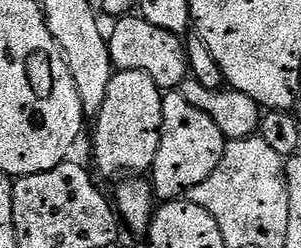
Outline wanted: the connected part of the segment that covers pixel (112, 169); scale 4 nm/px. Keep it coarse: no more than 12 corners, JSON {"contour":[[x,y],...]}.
{"contour":[[116,71],[94,117],[100,177],[157,158],[164,93]]}

